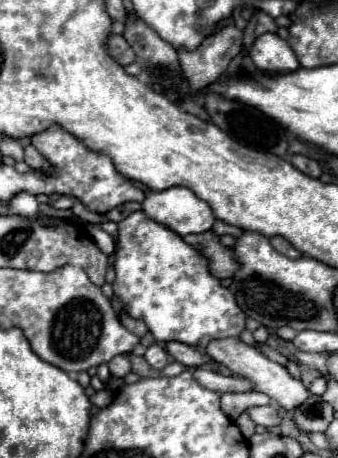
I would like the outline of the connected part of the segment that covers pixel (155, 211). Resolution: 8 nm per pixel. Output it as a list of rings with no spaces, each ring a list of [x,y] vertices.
[[[182,186],[162,192],[148,190],[146,200],[142,202],[142,210],[148,218],[164,224],[180,236],[212,230],[216,222],[210,206],[196,198],[192,190]]]

